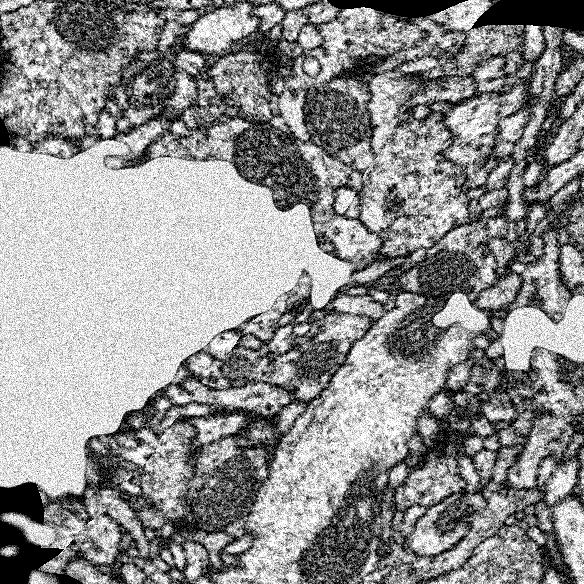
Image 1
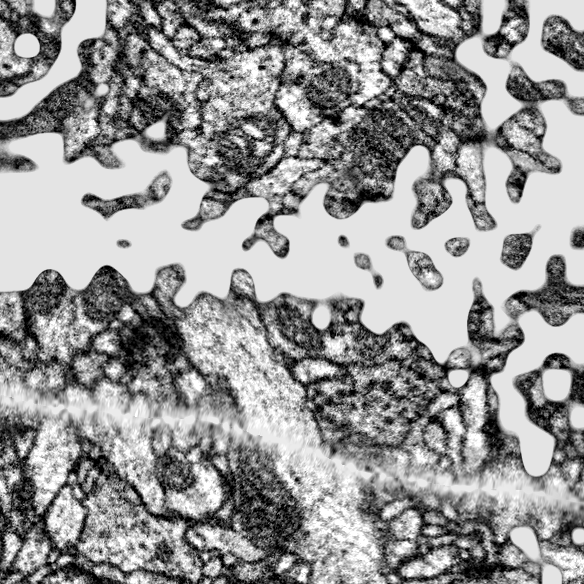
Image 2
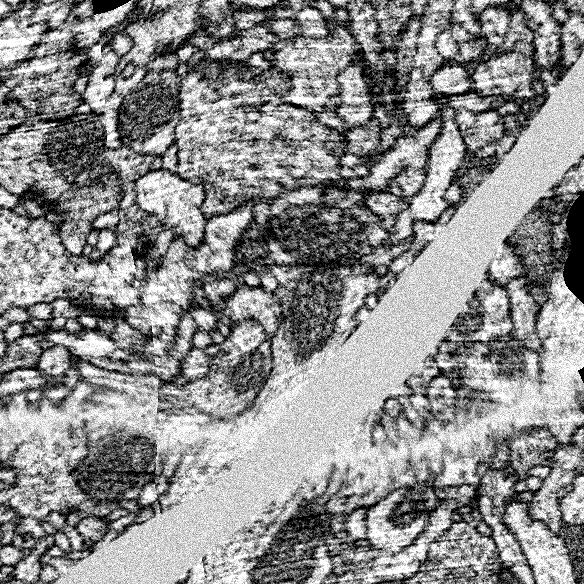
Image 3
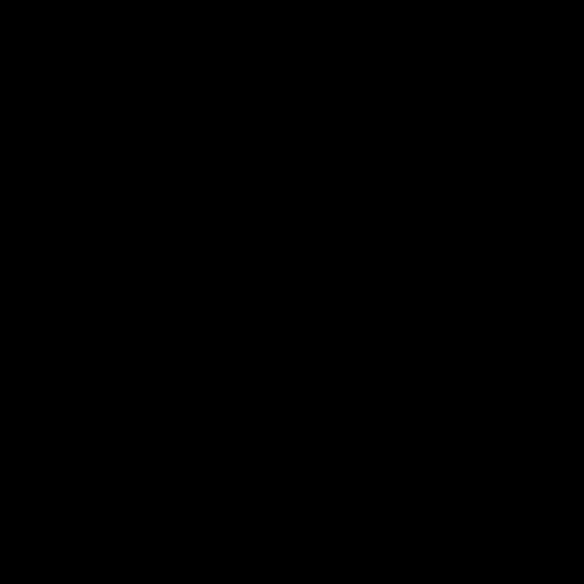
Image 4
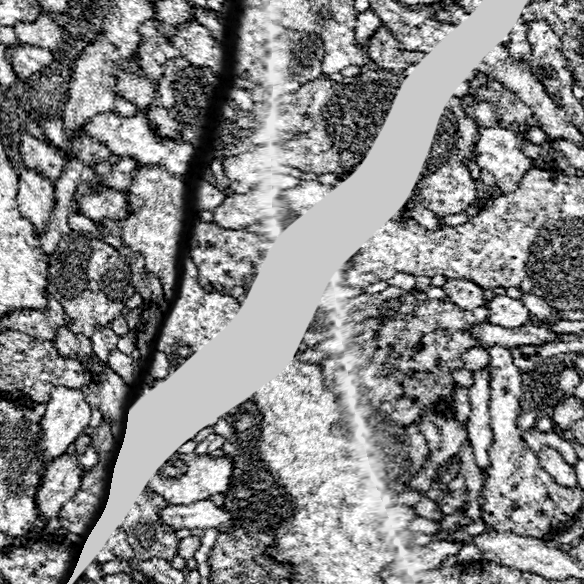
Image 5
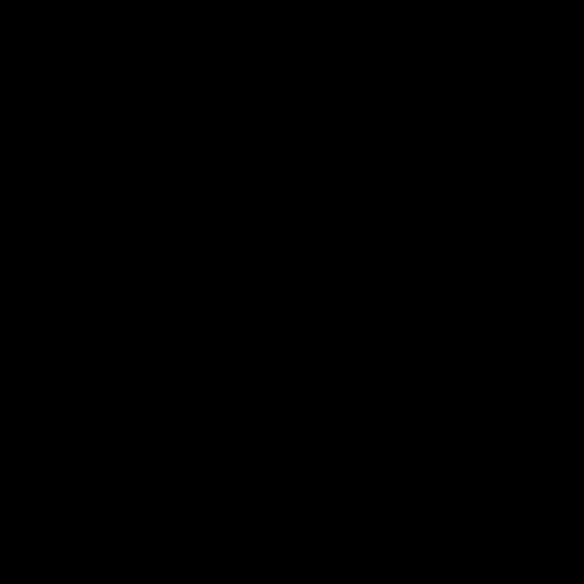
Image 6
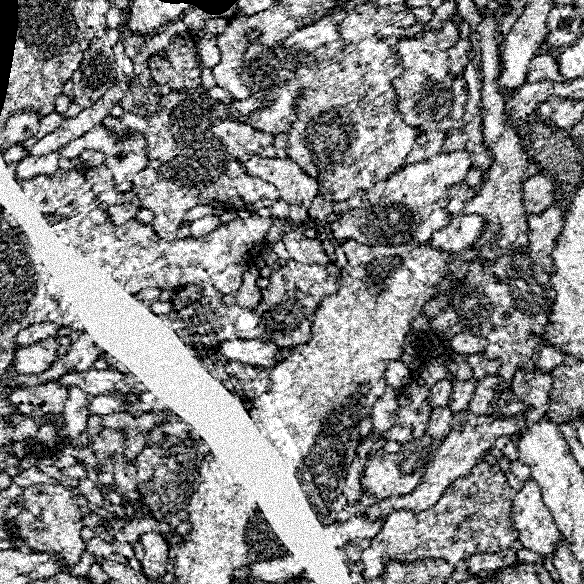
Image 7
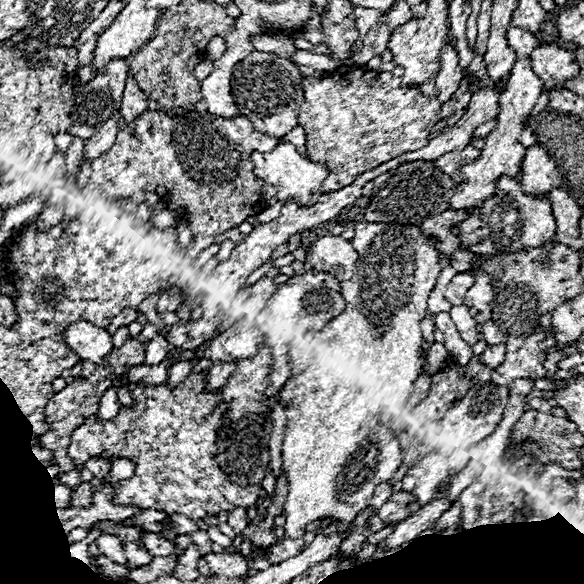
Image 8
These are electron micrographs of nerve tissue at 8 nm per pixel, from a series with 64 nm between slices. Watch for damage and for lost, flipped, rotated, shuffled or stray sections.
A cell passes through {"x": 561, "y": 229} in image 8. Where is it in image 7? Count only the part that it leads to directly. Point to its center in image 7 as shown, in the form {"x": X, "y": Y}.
{"x": 543, "y": 229}

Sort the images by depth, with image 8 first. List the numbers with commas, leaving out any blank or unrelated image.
8, 3, 1, 7, 2, 5

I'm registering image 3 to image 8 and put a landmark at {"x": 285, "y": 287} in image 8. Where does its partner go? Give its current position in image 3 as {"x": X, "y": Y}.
{"x": 219, "y": 359}

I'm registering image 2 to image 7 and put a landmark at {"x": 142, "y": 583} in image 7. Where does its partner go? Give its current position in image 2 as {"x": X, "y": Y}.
{"x": 419, "y": 564}

